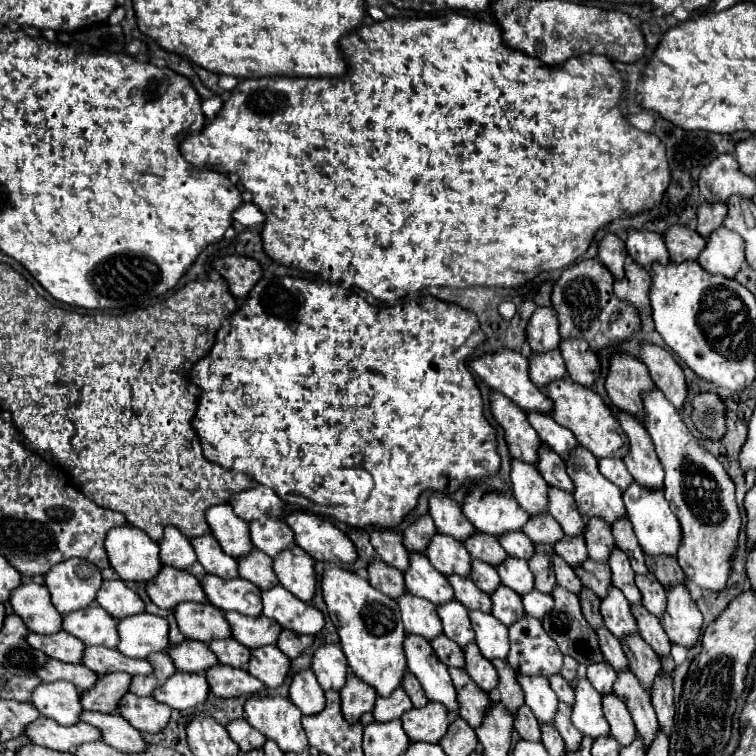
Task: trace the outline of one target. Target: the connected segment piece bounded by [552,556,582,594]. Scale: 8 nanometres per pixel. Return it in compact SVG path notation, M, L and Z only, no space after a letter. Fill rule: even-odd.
M556 556L556 558L552 560L552 564L554 564L554 570L556 570L556 580L558 580L558 586L566 588L568 592L580 594L580 590L582 590L582 582L578 580L576 572L574 572L568 564L564 564L564 560L562 560L560 556Z

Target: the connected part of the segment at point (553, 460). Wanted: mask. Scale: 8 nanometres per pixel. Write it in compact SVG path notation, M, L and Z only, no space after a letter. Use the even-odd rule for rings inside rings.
M544 444L540 448L538 470L550 486L566 490L566 492L574 492L574 484L566 472L566 462L560 460L560 456L556 456L556 452L552 452L552 448L548 448Z

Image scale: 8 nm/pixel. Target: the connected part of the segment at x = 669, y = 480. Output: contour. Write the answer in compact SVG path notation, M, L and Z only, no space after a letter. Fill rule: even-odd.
M660 390L644 394L644 404L646 430L654 440L666 472L664 494L682 526L684 540L678 552L678 564L696 586L708 592L722 592L732 574L732 558L738 548L738 532L742 524L740 508L734 498L736 486L720 460L700 444Z

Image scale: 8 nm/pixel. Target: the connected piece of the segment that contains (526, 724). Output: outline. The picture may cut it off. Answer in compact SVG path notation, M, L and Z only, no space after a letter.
M522 706L518 710L518 716L514 718L514 728L518 730L518 734L528 740L528 742L540 742L542 740L542 732L540 732L540 724L536 720L536 716L532 716L532 710L528 706Z

